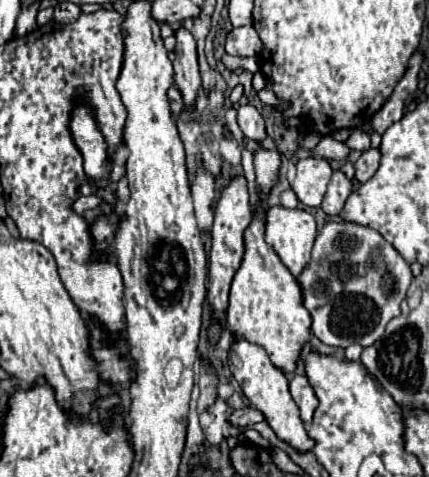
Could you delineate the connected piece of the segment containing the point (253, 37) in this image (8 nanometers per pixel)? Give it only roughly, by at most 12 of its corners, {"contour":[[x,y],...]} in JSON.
{"contour":[[252,26],[234,28],[225,42],[230,56],[254,56],[262,40]]}

